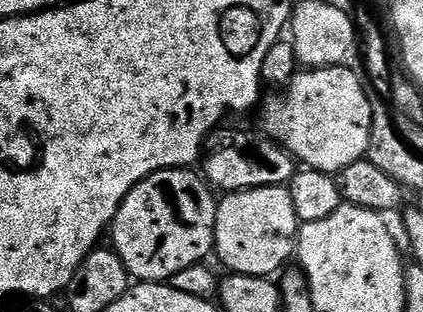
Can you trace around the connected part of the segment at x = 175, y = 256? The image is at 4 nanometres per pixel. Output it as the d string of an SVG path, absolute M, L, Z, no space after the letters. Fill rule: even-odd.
M159 169L129 191L109 226L110 244L132 278L167 283L177 271L206 262L215 248L217 197L198 172Z

